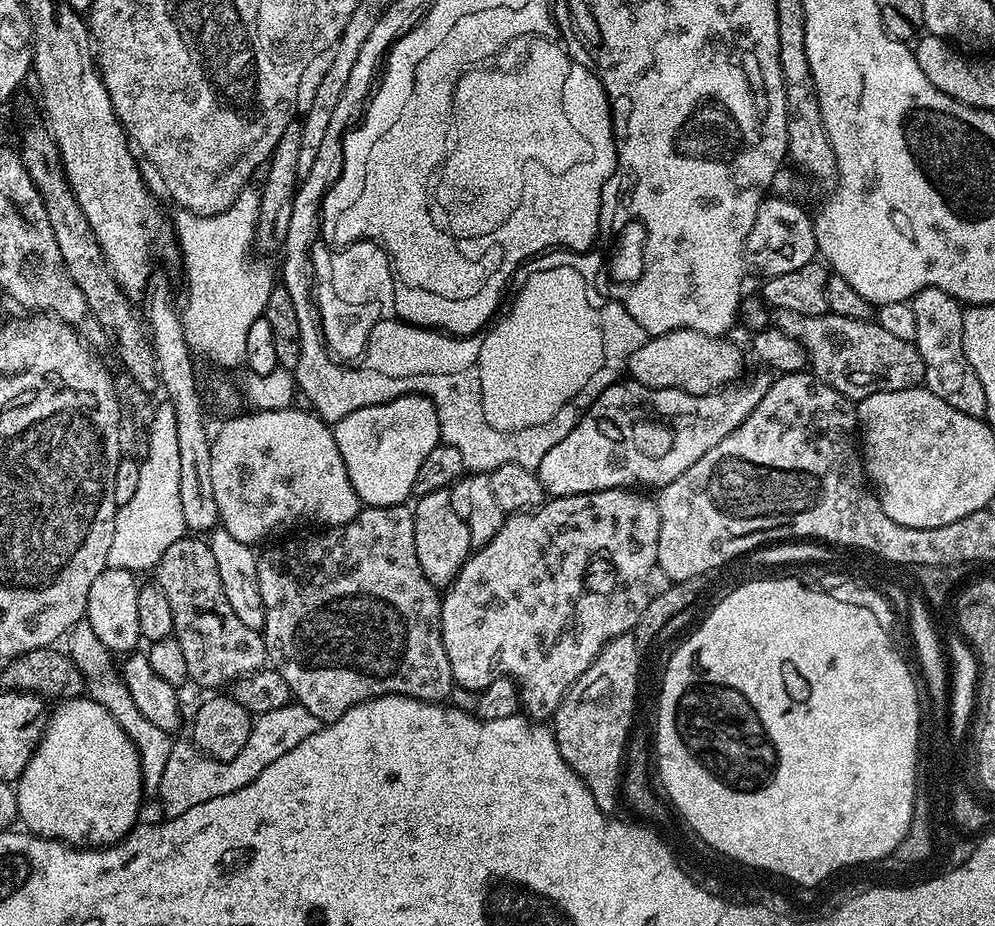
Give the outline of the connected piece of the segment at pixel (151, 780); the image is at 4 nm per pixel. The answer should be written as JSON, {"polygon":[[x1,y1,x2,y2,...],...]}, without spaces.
{"polygon":[[89,639,88,642,88,648,71,649,70,652,74,664,80,668,84,673,84,679,87,680,87,695,94,702,106,706,106,710,110,710,112,717,134,742,137,752,140,753,140,773,144,779,145,789,159,789,160,779,166,767,166,758,170,758,173,737,154,726,135,706,134,698,131,697,130,690,127,689,127,684,121,676,121,669,116,664,112,665,113,653,96,639]]}

